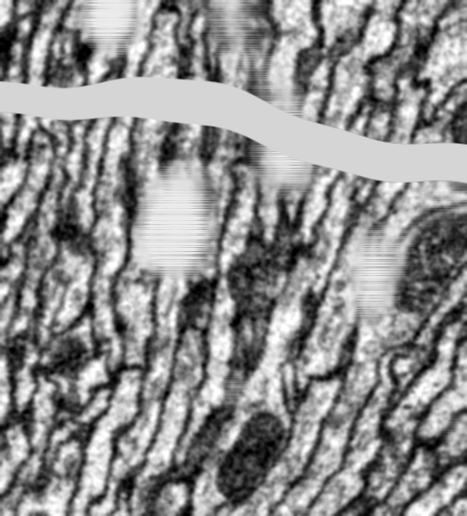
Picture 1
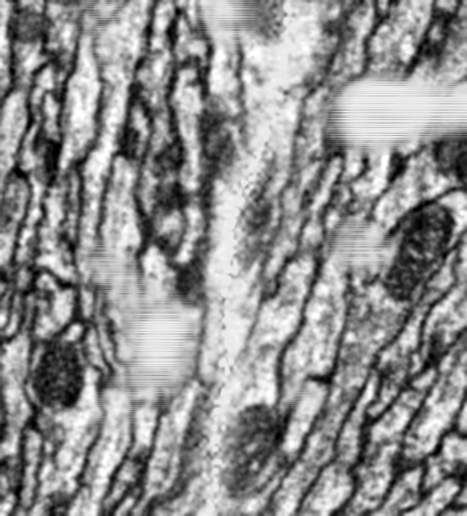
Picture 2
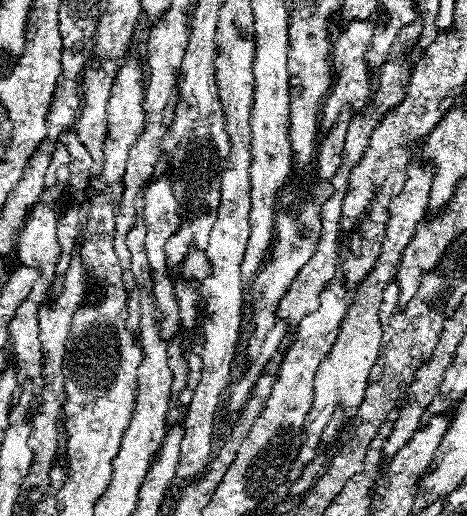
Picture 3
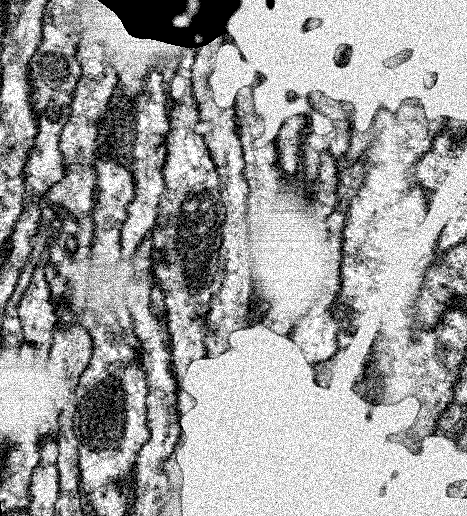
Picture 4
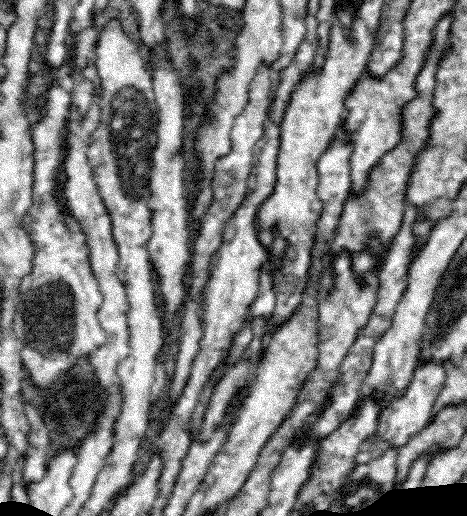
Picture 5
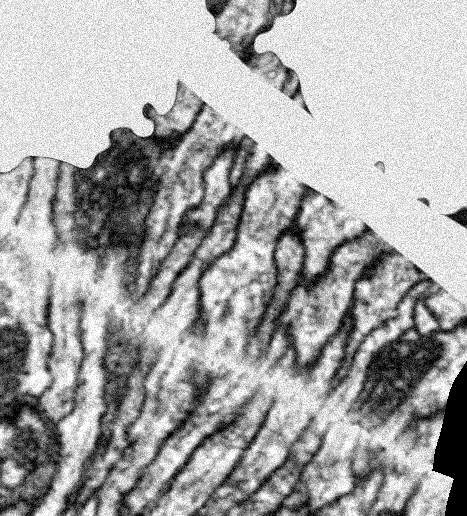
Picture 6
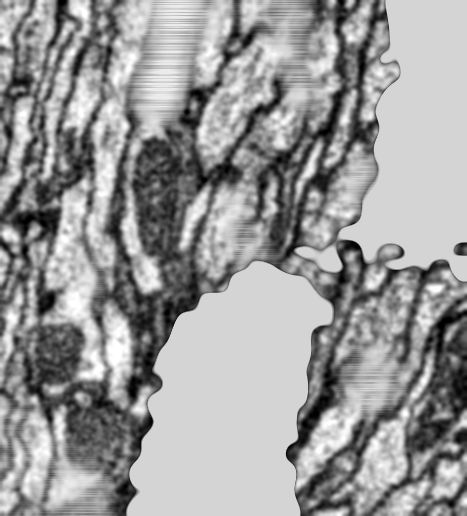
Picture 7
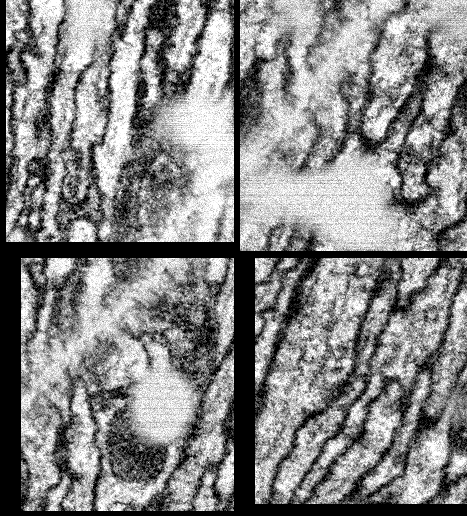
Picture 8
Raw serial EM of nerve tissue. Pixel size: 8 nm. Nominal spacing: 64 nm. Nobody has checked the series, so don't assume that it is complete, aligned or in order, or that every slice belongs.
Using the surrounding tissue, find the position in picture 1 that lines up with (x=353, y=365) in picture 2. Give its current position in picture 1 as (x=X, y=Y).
(x=362, y=371)

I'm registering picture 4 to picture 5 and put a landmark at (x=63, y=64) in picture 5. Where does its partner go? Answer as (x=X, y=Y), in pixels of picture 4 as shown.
(x=128, y=162)

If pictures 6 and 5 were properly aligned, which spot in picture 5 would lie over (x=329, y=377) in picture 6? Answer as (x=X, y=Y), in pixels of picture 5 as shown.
(x=391, y=299)

